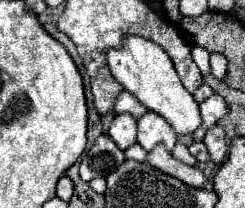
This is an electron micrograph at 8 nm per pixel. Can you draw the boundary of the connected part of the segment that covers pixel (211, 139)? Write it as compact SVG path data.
M215 123L213 127L209 127L203 141L205 141L207 149L209 149L211 161L219 165L219 163L225 159L225 153L227 153L227 143L225 143L225 129L223 129L223 125Z

